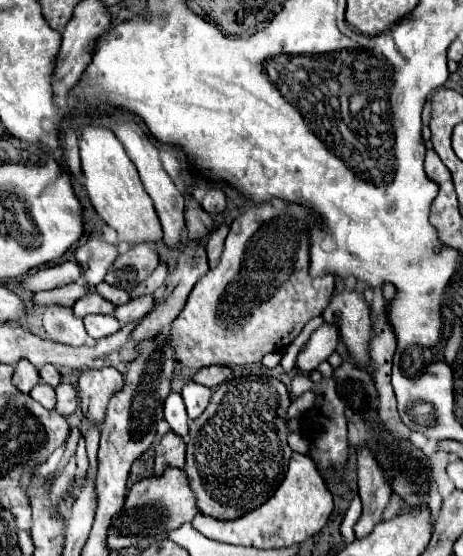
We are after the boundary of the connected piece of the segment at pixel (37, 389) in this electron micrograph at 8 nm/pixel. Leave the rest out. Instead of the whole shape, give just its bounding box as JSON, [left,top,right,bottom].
[30,382,56,408]

